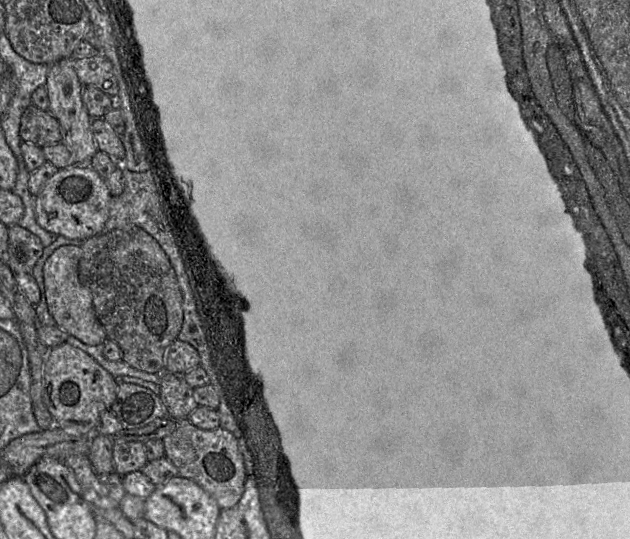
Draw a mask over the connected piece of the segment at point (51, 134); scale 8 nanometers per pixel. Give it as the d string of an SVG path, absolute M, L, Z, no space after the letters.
M30 105L20 119L19 134L23 142L40 148L60 143L61 128L57 120L48 112Z

